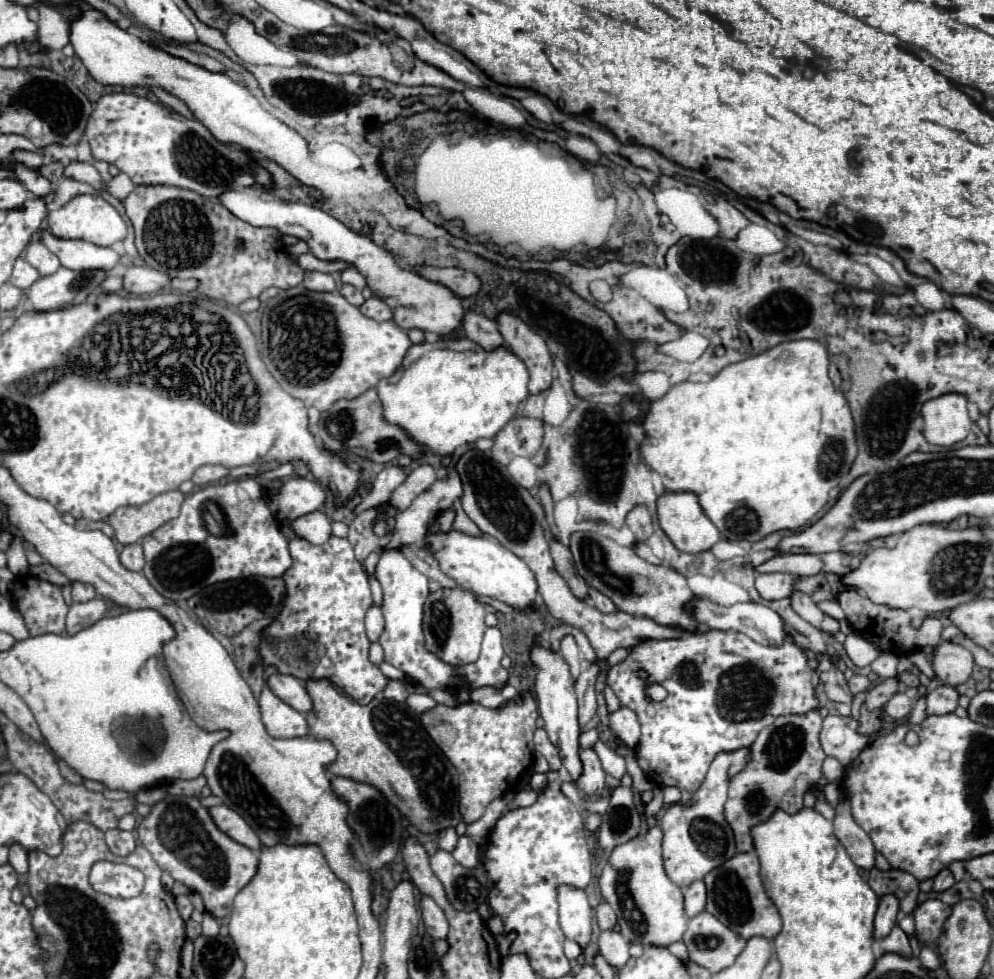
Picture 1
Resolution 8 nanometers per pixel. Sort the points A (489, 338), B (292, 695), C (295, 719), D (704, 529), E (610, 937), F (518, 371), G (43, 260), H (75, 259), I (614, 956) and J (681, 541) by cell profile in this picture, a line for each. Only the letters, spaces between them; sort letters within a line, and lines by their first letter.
A
B
C
D J
E I
F
G
H

